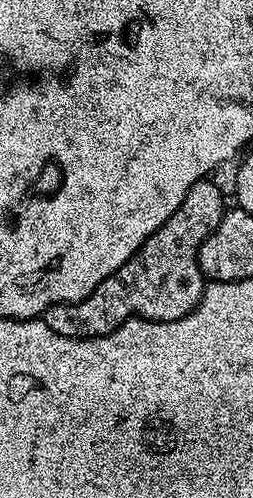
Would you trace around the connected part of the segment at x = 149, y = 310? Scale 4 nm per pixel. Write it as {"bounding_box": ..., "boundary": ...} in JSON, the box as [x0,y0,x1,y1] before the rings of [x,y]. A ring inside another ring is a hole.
{"bounding_box":[42,179,225,341],"boundary":[[[211,179],[193,183],[181,207],[177,207],[177,211],[173,211],[173,215],[169,215],[169,219],[165,219],[165,223],[161,223],[161,227],[157,227],[149,239],[145,239],[145,243],[116,273],[109,275],[109,279],[105,279],[85,299],[49,307],[44,311],[42,321],[57,331],[57,335],[86,341],[89,337],[107,337],[131,317],[144,317],[146,321],[176,321],[189,315],[199,305],[205,288],[205,278],[199,266],[199,248],[209,235],[213,235],[213,231],[217,231],[225,212],[223,202],[225,196]]]}

